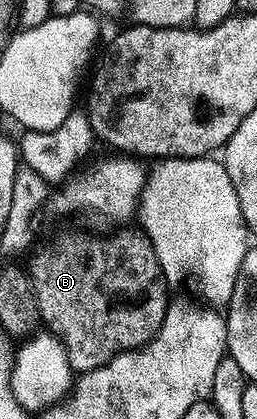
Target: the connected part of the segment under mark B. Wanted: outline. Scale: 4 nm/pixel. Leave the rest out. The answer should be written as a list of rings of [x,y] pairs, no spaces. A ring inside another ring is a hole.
[[[129,228],[113,232],[110,236],[92,236],[89,232],[61,232],[35,252],[28,257],[27,275],[37,295],[41,322],[65,347],[69,366],[74,373],[90,372],[120,352],[142,348],[149,343],[159,326],[163,326],[171,293],[165,289],[167,281],[161,273],[159,258],[155,258],[155,250],[144,232],[132,232]]]

